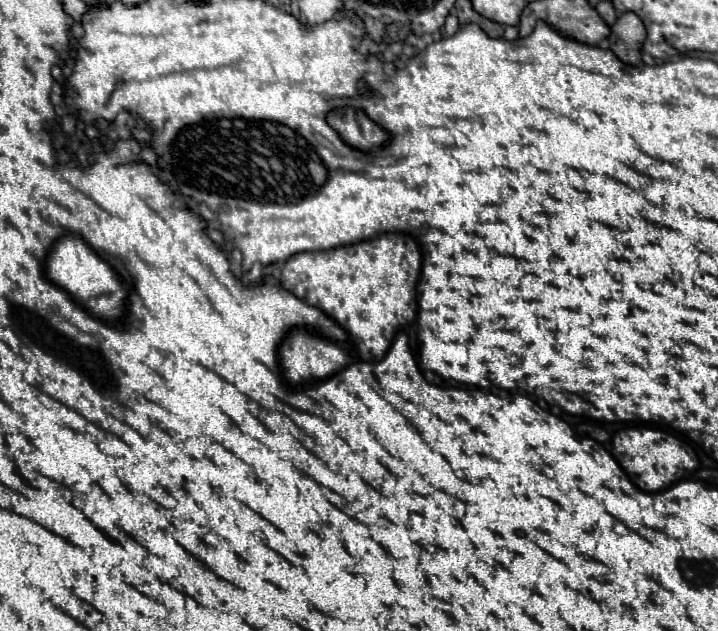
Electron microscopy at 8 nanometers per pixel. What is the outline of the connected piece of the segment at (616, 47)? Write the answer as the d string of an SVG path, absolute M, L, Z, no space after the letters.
M624 12L618 16L610 34L610 50L626 64L638 66L642 44L646 40L646 28L634 12Z

